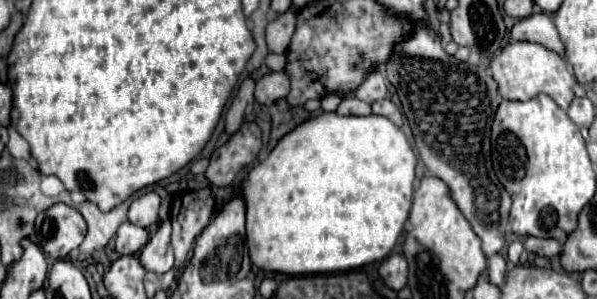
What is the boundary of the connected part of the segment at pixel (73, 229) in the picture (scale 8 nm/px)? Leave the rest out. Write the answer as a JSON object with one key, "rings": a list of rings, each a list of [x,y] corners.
{"rings":[[[55,204],[41,212],[35,220],[35,228],[41,236],[41,250],[55,260],[79,248],[87,232],[83,216],[67,204]]]}

